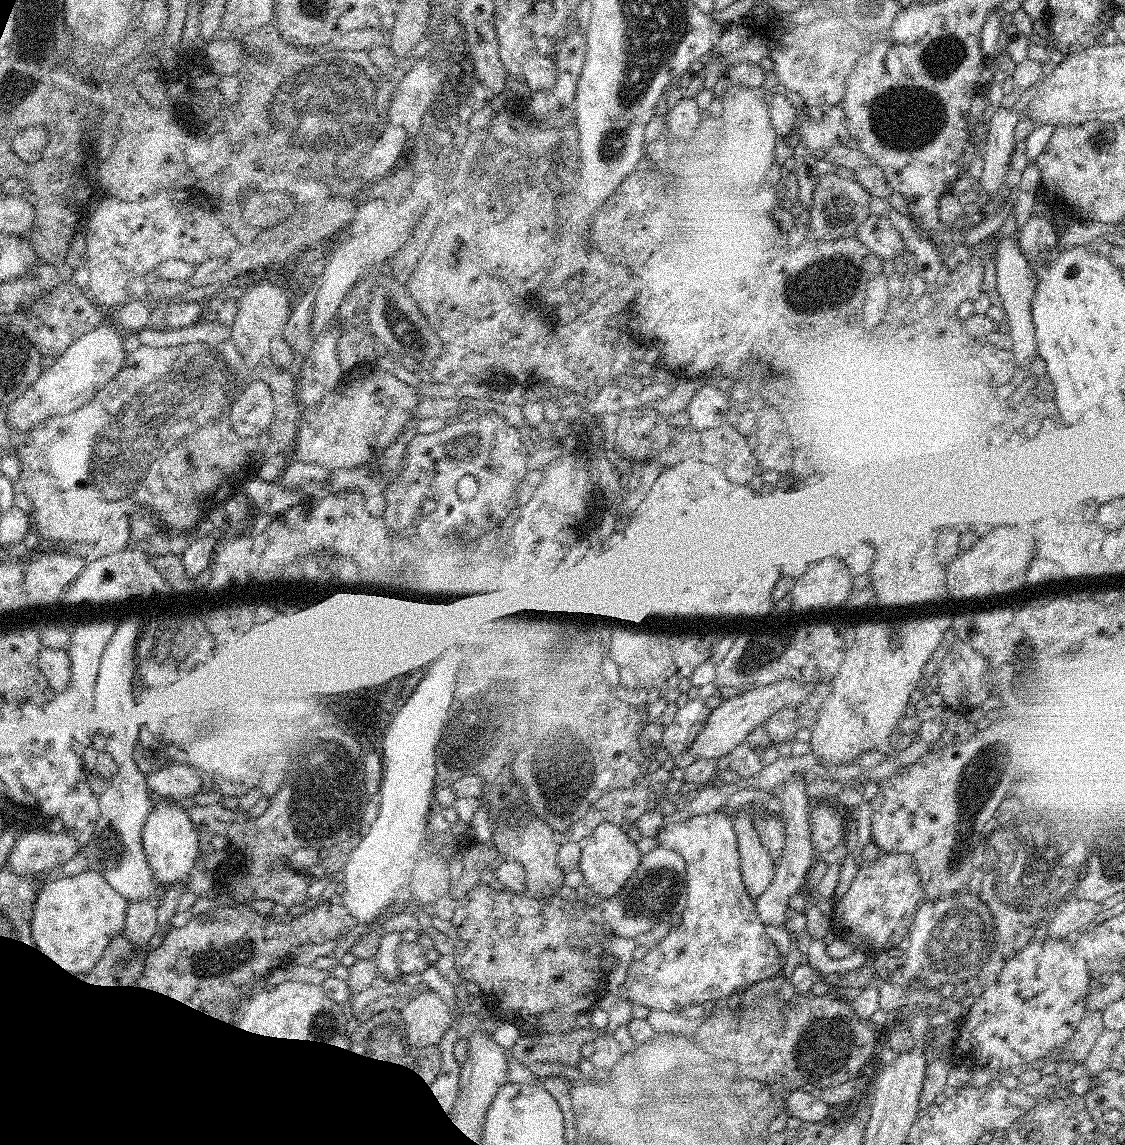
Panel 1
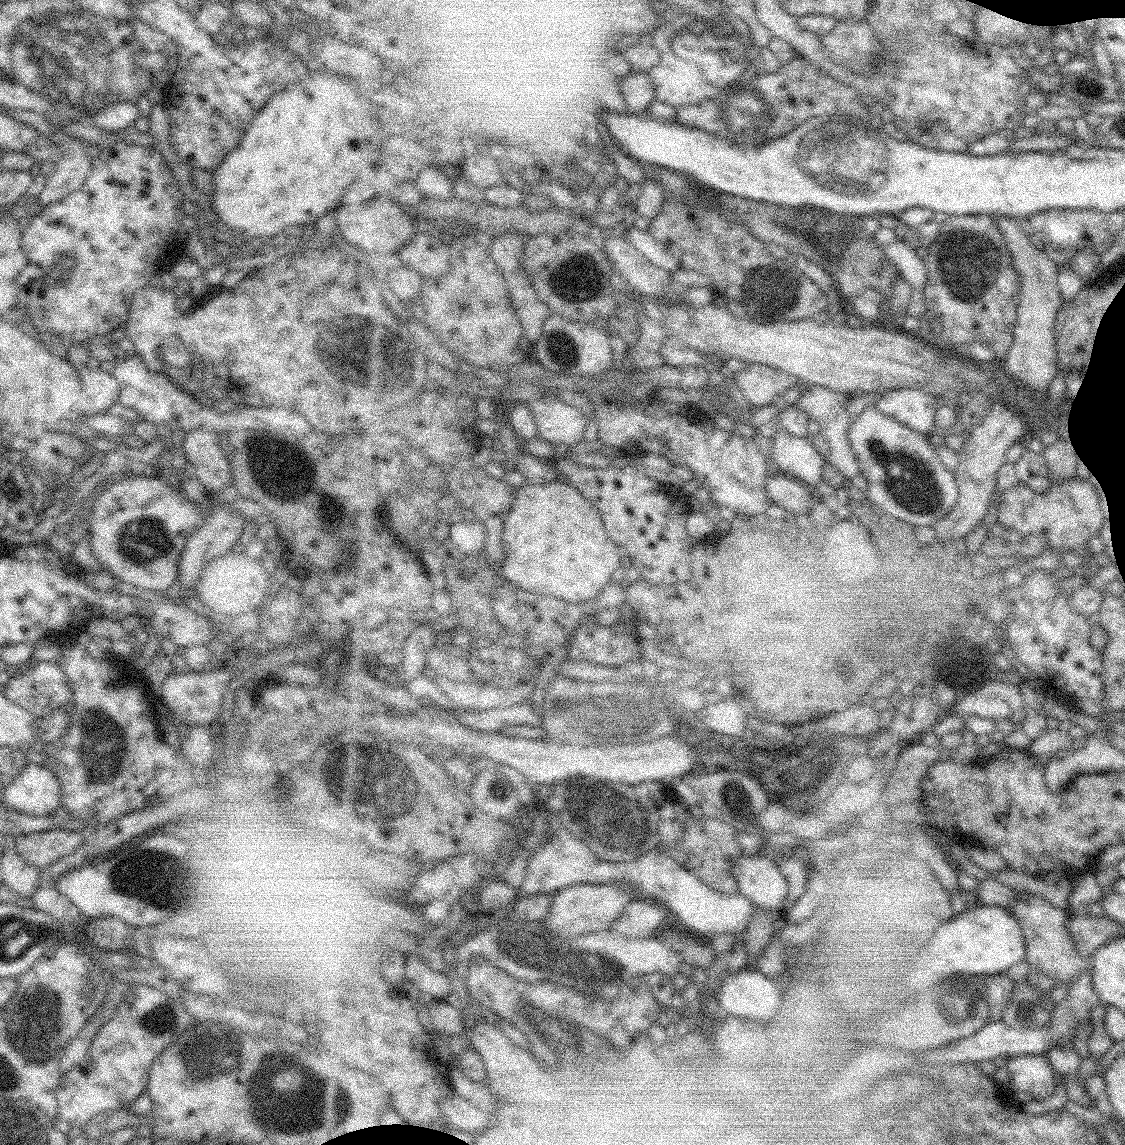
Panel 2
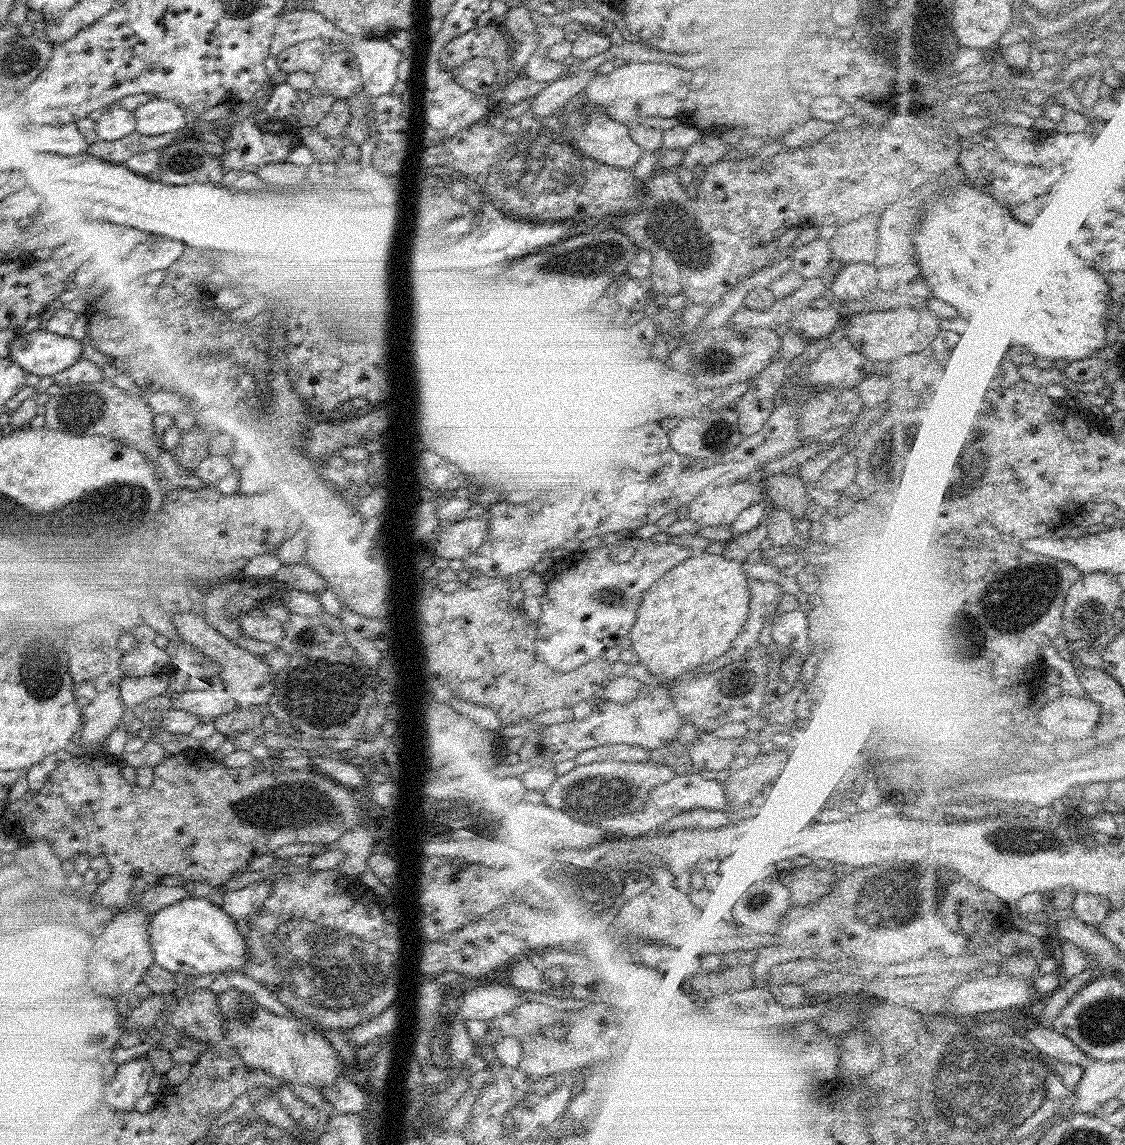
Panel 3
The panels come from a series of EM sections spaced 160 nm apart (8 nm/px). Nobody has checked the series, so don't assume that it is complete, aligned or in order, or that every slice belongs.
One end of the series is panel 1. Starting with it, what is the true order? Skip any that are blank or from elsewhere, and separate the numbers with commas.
1, 3, 2

